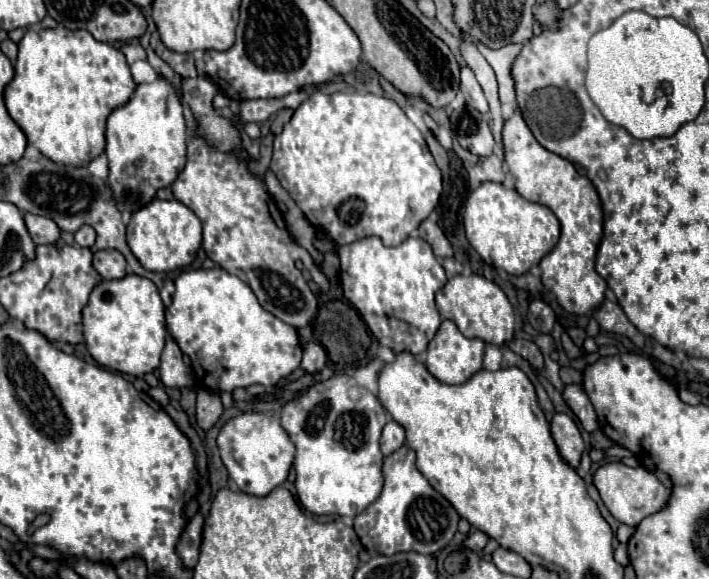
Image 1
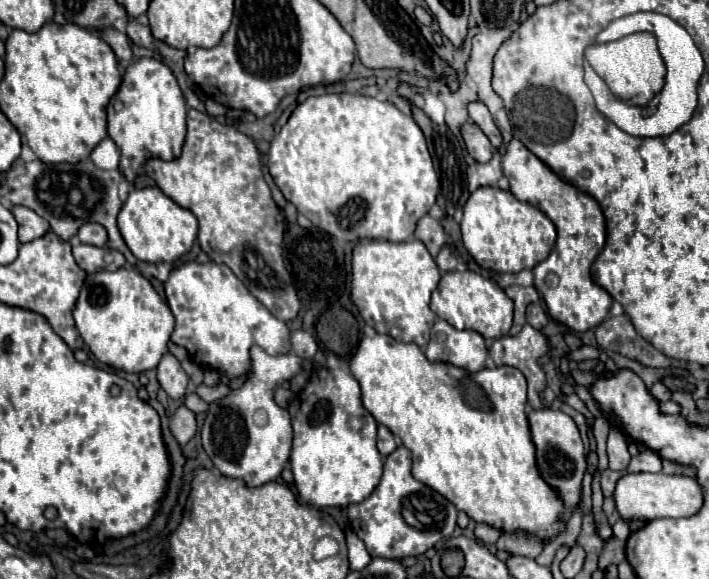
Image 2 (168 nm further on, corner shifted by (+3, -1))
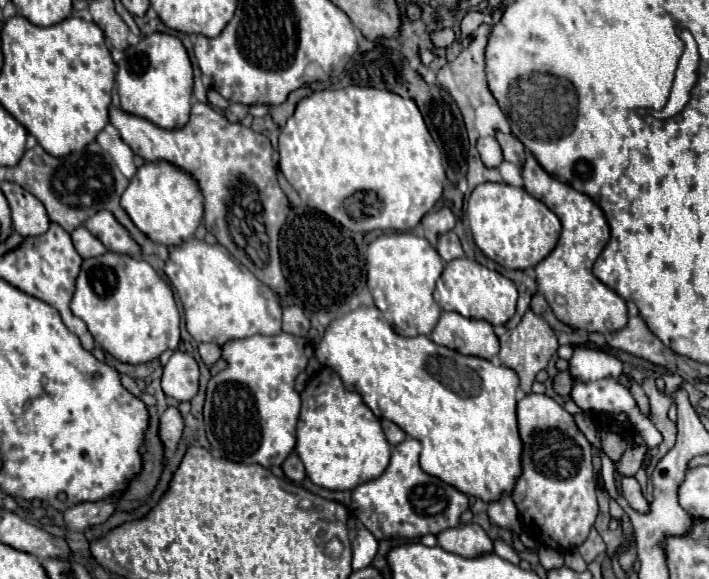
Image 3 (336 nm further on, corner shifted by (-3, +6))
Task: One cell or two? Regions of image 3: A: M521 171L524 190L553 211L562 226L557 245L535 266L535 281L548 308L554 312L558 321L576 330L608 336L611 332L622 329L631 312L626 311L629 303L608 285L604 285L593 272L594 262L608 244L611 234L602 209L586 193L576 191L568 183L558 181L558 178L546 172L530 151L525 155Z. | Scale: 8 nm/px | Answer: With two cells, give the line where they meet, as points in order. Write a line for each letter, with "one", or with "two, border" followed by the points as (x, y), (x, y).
A: one

